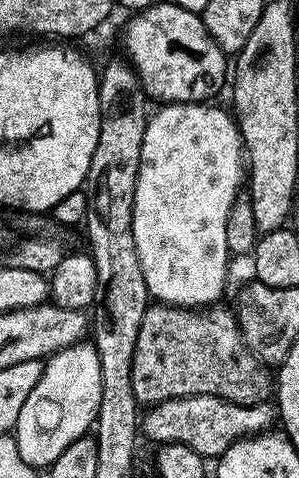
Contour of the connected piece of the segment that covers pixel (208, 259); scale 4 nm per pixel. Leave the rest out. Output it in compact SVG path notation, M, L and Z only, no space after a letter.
M205 102L200 103L168 103L159 106L158 112L151 114L146 121L146 128L144 129L144 145L140 145L140 169L138 170L138 176L136 177L136 197L134 198L134 204L132 205L132 237L136 241L136 253L140 257L140 269L144 273L144 281L148 285L150 290L151 300L157 301L162 305L169 305L171 307L185 307L187 309L206 309L211 305L217 304L218 299L222 295L222 290L226 287L226 262L232 259L230 250L228 249L228 237L226 236L226 230L228 229L228 215L232 209L232 205L238 198L240 198L241 189L244 187L244 148L242 145L242 135L238 131L238 124L229 114L226 115L218 107L210 107L214 105L207 105Z

